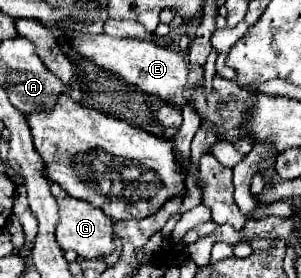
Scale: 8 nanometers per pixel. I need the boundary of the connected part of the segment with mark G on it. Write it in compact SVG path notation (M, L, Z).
M52 184L50 190L60 206L60 220L56 226L58 246L62 250L74 250L82 258L98 258L98 256L110 254L114 250L114 242L112 242L112 224L114 222L112 222L112 218L108 218L100 208L92 206L90 202L68 196L58 184Z

